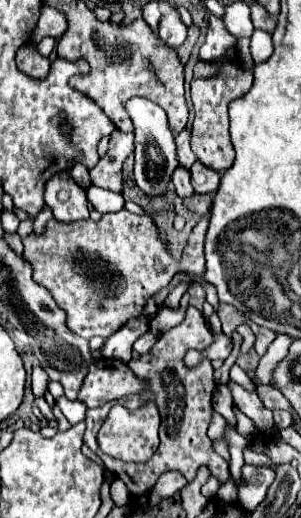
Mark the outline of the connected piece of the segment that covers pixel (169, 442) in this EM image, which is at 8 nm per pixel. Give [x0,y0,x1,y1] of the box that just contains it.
[83,307,229,497]

